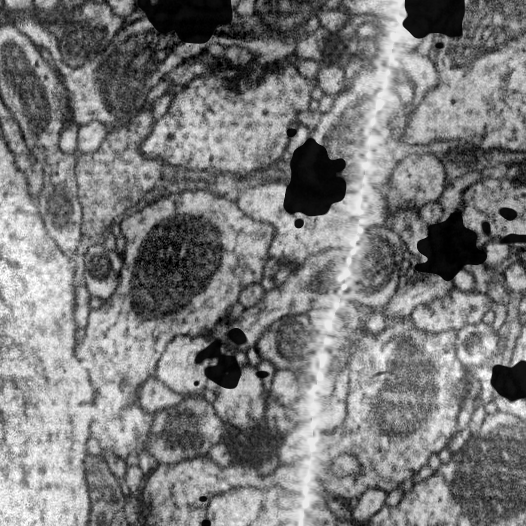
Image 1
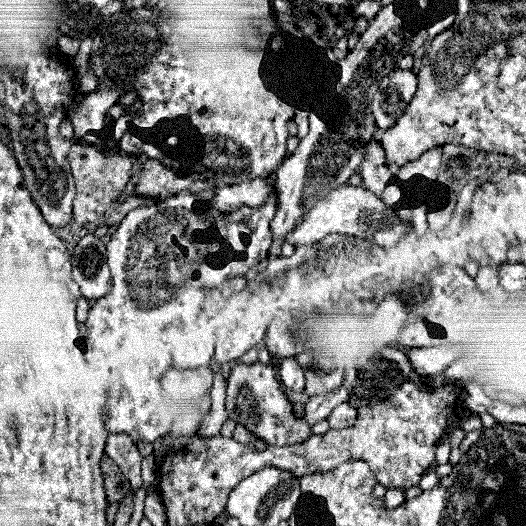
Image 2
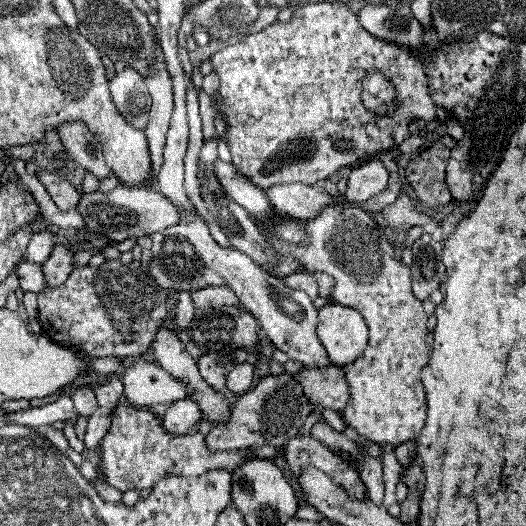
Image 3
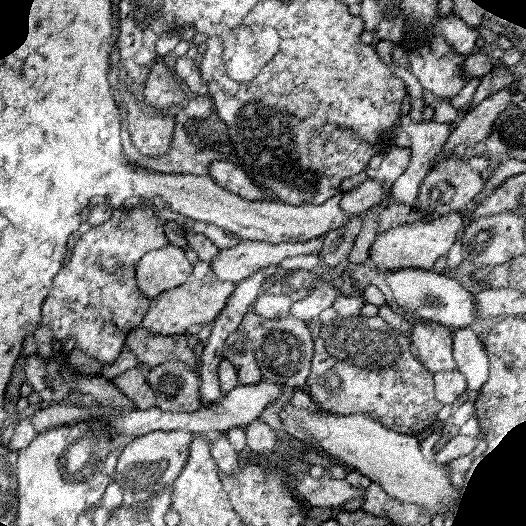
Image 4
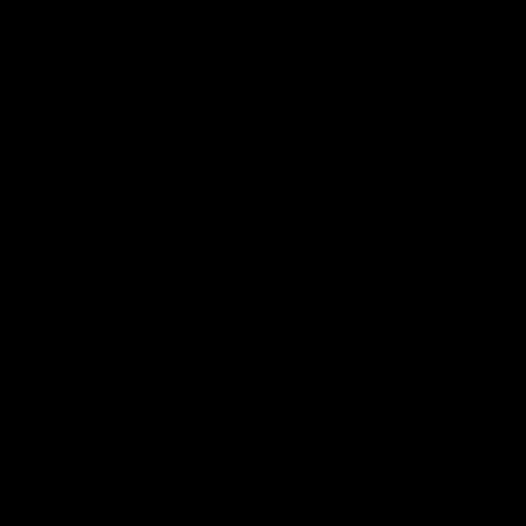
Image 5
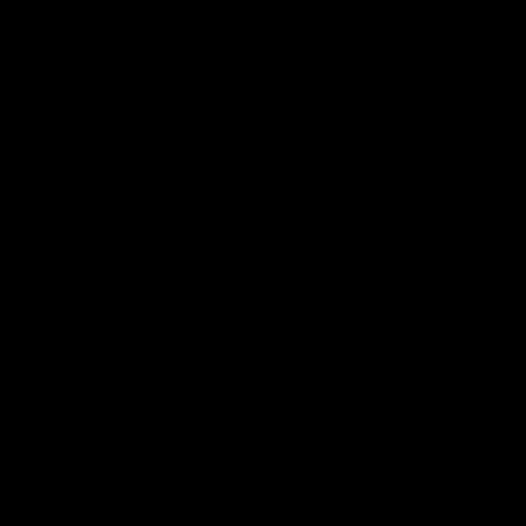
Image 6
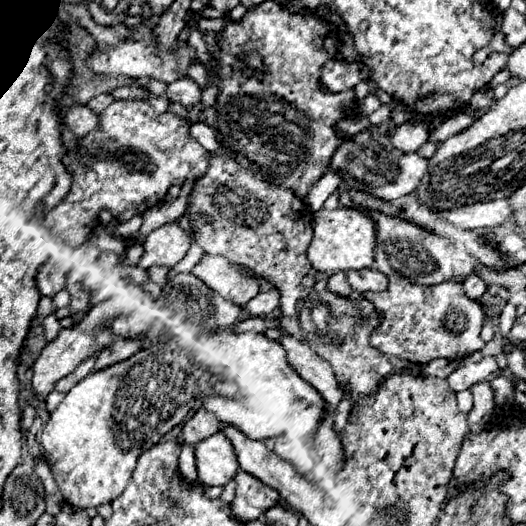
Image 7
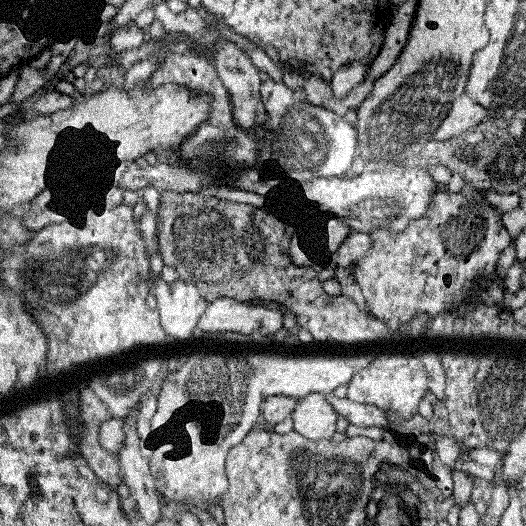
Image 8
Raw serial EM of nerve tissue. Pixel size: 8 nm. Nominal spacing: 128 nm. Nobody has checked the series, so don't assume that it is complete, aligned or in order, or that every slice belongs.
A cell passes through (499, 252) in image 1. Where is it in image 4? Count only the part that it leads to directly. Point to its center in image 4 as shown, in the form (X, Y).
(472, 362)

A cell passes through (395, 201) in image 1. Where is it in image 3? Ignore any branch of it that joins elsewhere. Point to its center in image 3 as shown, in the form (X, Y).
(78, 142)

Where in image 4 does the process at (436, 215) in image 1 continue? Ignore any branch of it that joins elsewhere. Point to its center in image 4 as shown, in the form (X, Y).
(509, 301)

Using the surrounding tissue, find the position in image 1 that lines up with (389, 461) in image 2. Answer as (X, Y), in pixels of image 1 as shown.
(382, 455)

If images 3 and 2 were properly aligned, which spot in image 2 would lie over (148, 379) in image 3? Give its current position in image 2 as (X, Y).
(385, 377)

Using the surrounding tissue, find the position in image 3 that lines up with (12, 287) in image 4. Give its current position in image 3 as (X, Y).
(465, 413)

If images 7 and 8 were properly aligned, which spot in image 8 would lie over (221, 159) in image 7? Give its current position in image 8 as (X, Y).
(186, 211)

